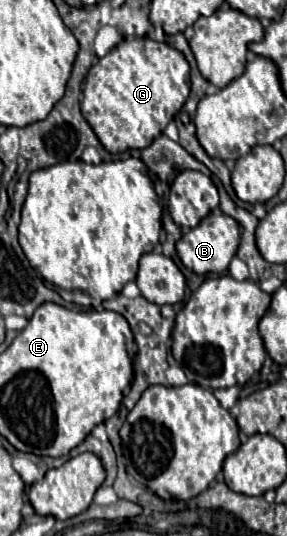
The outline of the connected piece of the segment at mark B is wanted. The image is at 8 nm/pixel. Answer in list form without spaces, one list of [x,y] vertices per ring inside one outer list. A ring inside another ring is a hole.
[[[217,210],[217,212],[211,212],[207,218],[203,218],[197,228],[191,228],[181,238],[181,242],[177,242],[177,254],[185,264],[185,268],[193,270],[195,274],[223,274],[227,272],[231,258],[237,254],[239,238],[241,238],[241,228],[237,220]]]

